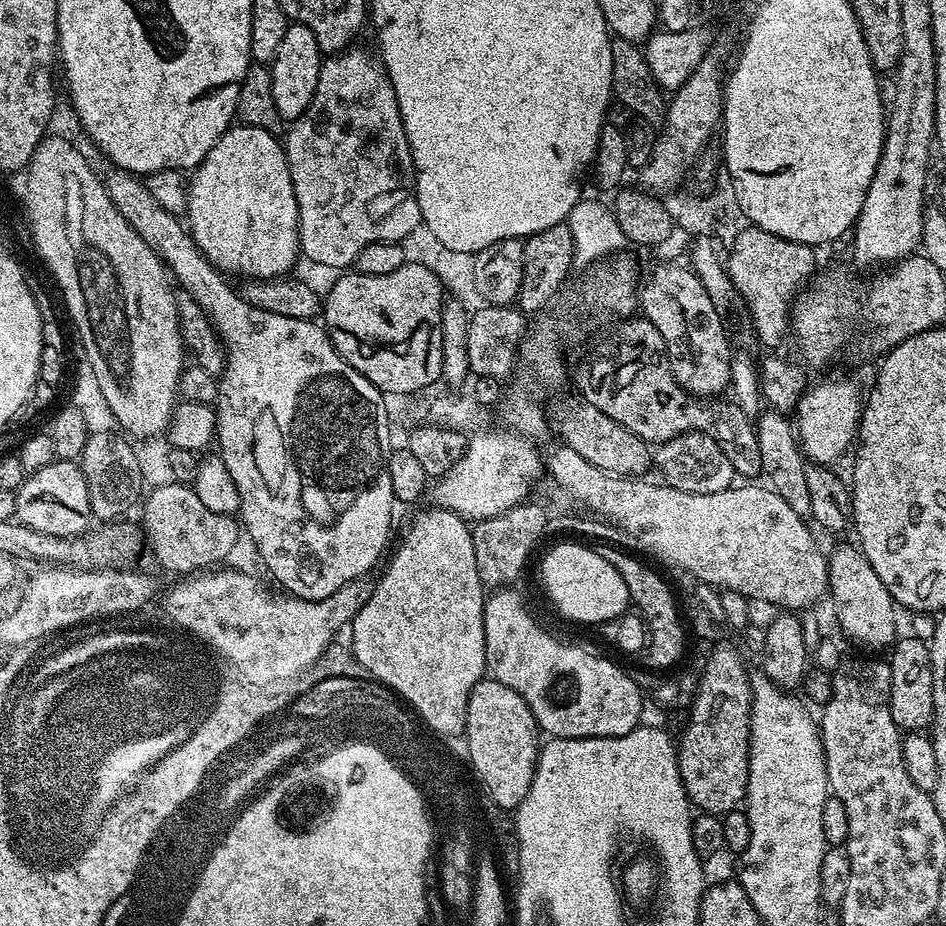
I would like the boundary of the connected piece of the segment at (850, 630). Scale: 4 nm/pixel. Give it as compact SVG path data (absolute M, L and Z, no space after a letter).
M842 544L828 559L829 597L841 628L858 643L876 650L895 643L898 608L890 592L857 545Z

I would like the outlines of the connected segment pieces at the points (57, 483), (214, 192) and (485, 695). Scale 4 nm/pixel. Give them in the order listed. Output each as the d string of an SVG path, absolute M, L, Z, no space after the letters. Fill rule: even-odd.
M71 460L51 462L42 470L25 477L24 483L15 493L15 498L15 517L19 523L56 538L79 537L92 516L85 475L82 474L79 465Z
M233 126L218 138L206 158L191 173L188 184L188 211L186 227L202 254L219 268L221 273L233 272L248 280L284 278L301 259L298 202L290 178L288 153L275 135L266 130L247 126Z
M485 678L477 682L474 690L470 690L470 698L466 702L466 722L462 733L468 739L468 756L470 767L476 773L487 799L495 800L500 810L515 810L522 798L530 790L536 773L536 758L540 754L541 741L536 741L538 729L534 714L530 714L530 706L510 686L502 686L502 682Z

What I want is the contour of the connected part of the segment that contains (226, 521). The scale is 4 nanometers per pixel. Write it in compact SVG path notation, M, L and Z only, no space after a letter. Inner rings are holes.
M179 482L171 483L172 484L160 484L157 486L156 489L153 490L153 492L151 489L151 491L149 491L147 495L143 497L142 509L144 508L144 530L142 529L142 536L143 539L146 541L146 548L149 548L149 550L152 551L153 558L156 559L157 562L165 568L165 570L163 571L168 574L196 574L199 573L201 570L211 569L213 566L219 565L221 562L224 562L219 562L219 560L226 559L227 556L235 550L236 543L239 542L240 536L242 540L241 525L237 523L237 521L231 516L227 516L226 514L214 514L214 510L208 509L208 507L206 507L206 505L204 505L204 503L201 500L199 500L195 488Z

